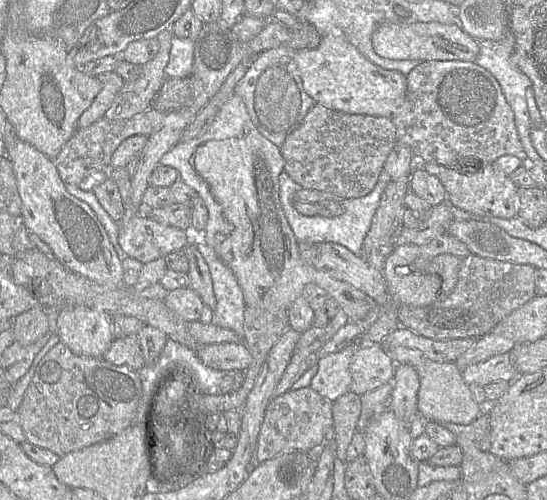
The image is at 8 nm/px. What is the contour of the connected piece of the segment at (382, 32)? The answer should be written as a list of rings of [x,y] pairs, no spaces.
[[[416,22],[398,24],[380,23],[371,36],[372,46],[377,55],[393,60],[461,60],[475,62],[479,41],[468,35],[459,24],[439,22]]]

